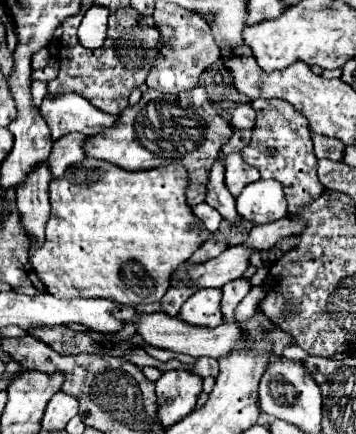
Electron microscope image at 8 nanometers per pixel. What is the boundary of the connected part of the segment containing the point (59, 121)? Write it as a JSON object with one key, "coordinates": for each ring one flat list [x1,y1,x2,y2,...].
{"coordinates":[[64,94,62,98,44,98,40,114,46,120,52,140,62,138,70,132,96,136,118,122,118,114,106,114,86,102,78,94]]}

